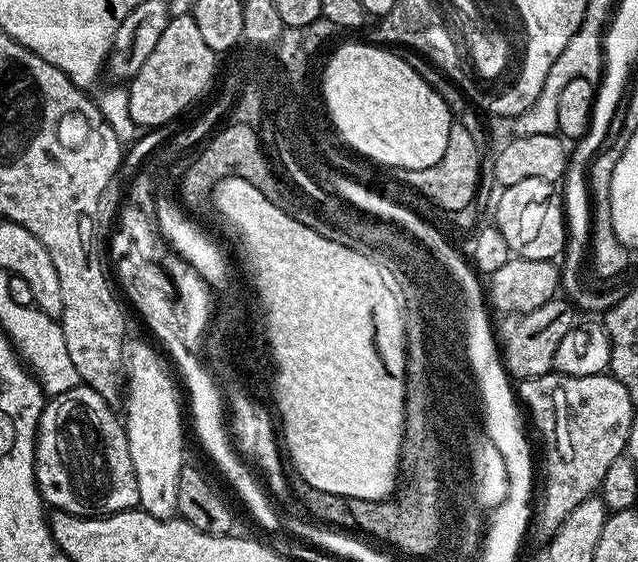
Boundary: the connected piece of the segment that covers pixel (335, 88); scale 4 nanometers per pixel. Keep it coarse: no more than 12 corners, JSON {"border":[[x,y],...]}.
{"border":[[401,53],[325,59],[332,124],[364,156],[432,168],[452,118]]}

